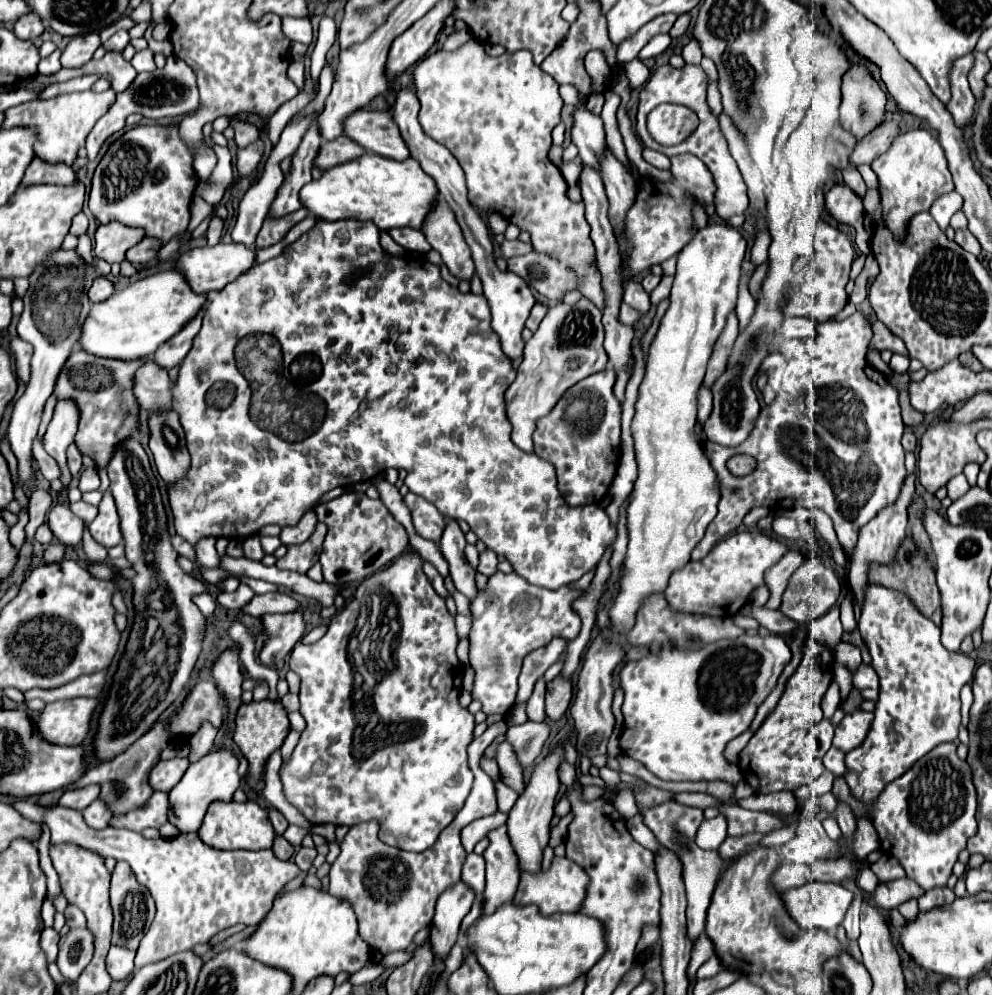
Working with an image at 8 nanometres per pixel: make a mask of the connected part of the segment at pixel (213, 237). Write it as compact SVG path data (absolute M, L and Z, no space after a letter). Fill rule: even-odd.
M215 216L209 223L206 239L209 246L217 245L221 239L221 230L219 230L219 220L222 220L220 217Z

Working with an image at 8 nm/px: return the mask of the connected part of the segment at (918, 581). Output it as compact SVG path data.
M908 533L908 537L900 543L900 549L896 551L896 559L888 565L876 565L872 563L868 569L868 579L872 583L880 583L886 585L890 589L898 589L902 593L906 593L914 605L928 617L932 619L936 625L940 625L942 621L942 601L940 601L940 591L936 587L936 577L934 577L934 563L930 561L930 557L916 545L916 541L912 539L912 535Z

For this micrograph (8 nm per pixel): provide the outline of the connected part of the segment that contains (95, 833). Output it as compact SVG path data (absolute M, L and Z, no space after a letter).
M30 801L14 803L16 811L34 821L44 821L52 831L52 843L74 841L102 857L126 861L138 881L146 885L156 901L156 917L142 937L136 967L168 959L180 951L188 951L198 943L208 943L212 935L232 925L258 925L270 911L276 893L294 879L300 869L294 861L280 861L270 849L264 851L224 851L206 845L198 833L186 833L172 839L146 839L128 829L92 829L84 825L82 811L70 807L44 809Z

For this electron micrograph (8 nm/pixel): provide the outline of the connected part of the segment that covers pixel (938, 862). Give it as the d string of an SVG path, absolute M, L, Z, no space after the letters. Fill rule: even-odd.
M954 743L938 745L920 761L916 761L916 765L912 765L908 773L886 785L880 797L870 807L852 796L843 777L834 779L832 793L850 806L852 815L866 817L874 823L880 837L880 845L888 845L886 849L902 863L906 875L914 879L922 889L946 885L948 877L952 875L954 863L958 861L960 849L964 849L966 839L976 833L976 789L972 785L972 771L966 761L958 759Z

